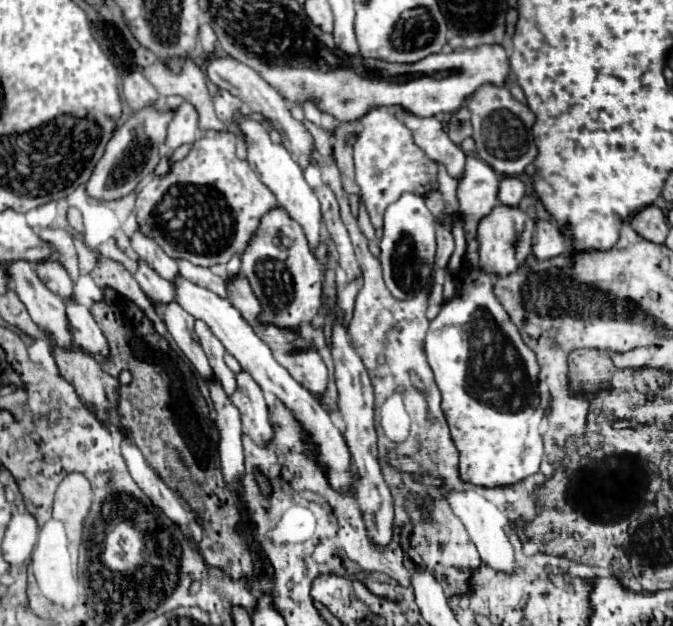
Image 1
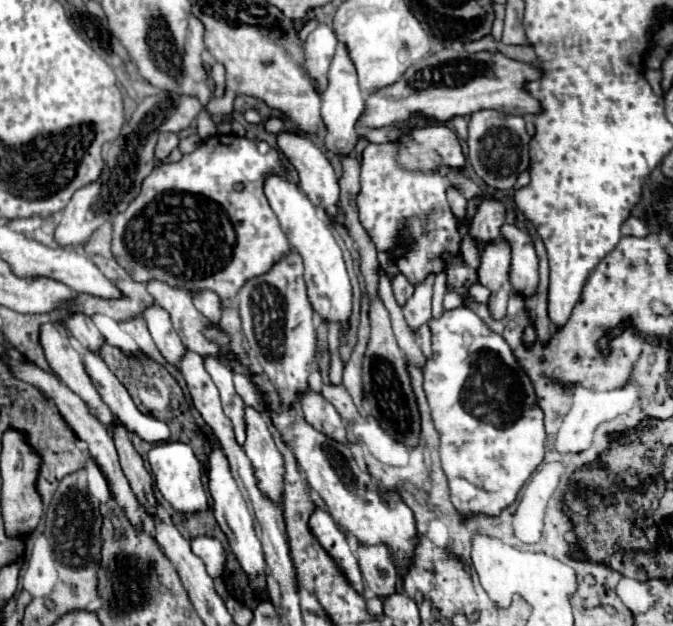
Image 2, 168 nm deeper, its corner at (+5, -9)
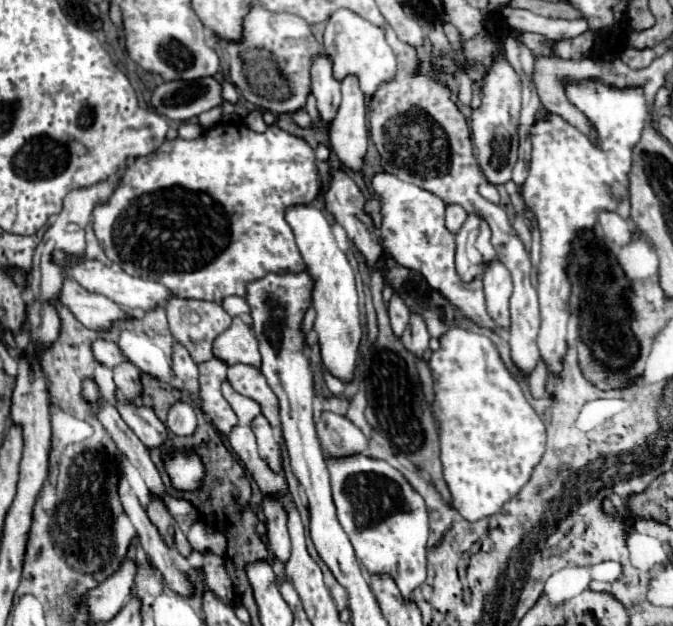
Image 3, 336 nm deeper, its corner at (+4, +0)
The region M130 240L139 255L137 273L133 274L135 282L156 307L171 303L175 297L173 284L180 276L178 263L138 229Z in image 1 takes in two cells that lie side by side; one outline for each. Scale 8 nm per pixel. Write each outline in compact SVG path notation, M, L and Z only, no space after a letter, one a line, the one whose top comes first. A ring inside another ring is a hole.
M137 229L130 239L134 251L139 255L139 260L147 263L151 270L155 270L156 274L166 279L167 282L174 284L180 276L178 263L174 259L170 259L160 250L158 246L146 235L140 234Z
M138 261L137 273L134 273L135 282L139 284L143 293L158 307L166 305L174 300L175 292L173 284L156 274L155 270L147 266L147 263Z

